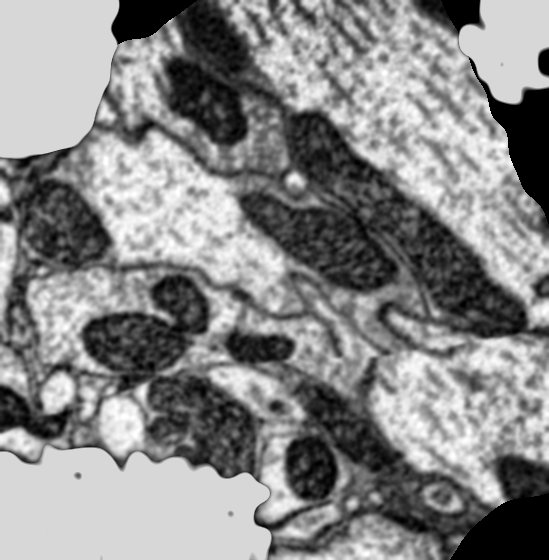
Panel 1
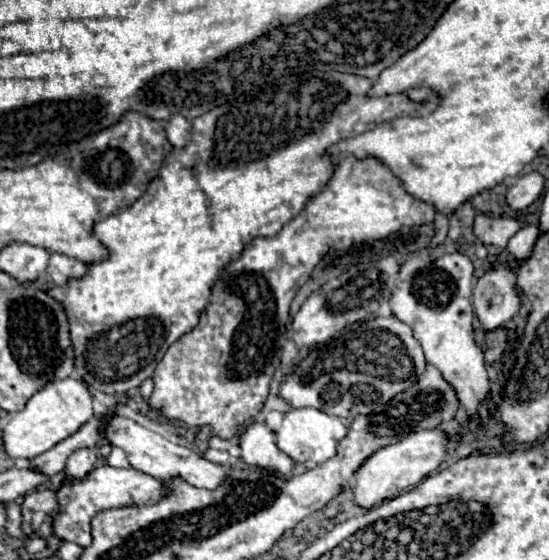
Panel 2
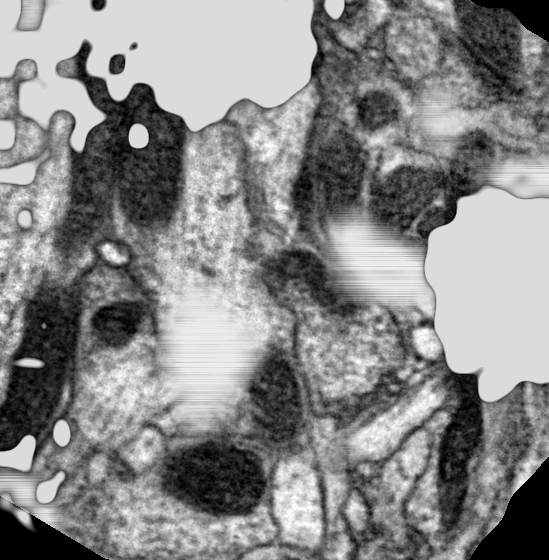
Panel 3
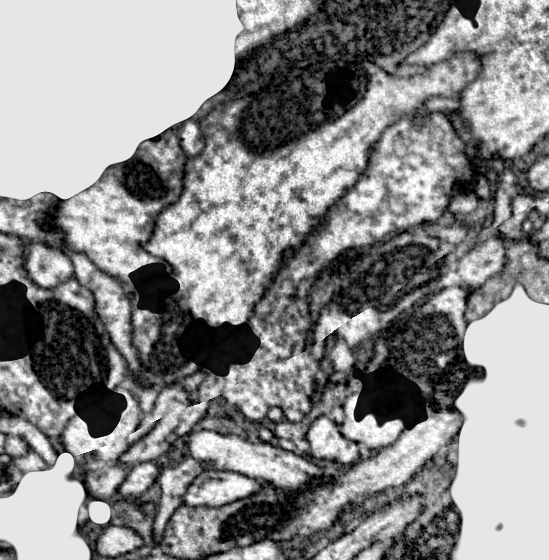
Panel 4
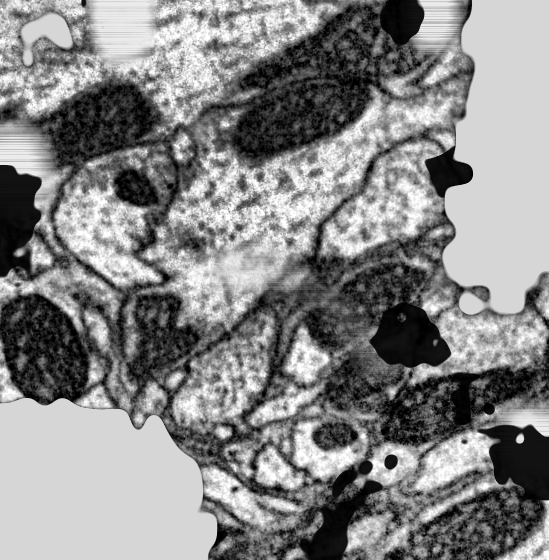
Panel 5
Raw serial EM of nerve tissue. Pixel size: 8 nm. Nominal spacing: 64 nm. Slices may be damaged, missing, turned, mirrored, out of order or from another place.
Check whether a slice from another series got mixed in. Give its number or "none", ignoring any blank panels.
none

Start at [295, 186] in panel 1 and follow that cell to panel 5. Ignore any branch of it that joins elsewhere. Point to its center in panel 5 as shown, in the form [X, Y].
[183, 149]

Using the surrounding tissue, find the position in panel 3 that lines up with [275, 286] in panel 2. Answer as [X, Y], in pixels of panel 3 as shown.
[296, 247]

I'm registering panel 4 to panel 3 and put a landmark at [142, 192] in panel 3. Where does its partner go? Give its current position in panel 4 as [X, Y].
[257, 126]

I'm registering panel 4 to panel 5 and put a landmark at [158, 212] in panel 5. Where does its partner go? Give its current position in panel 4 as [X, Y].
[173, 205]

